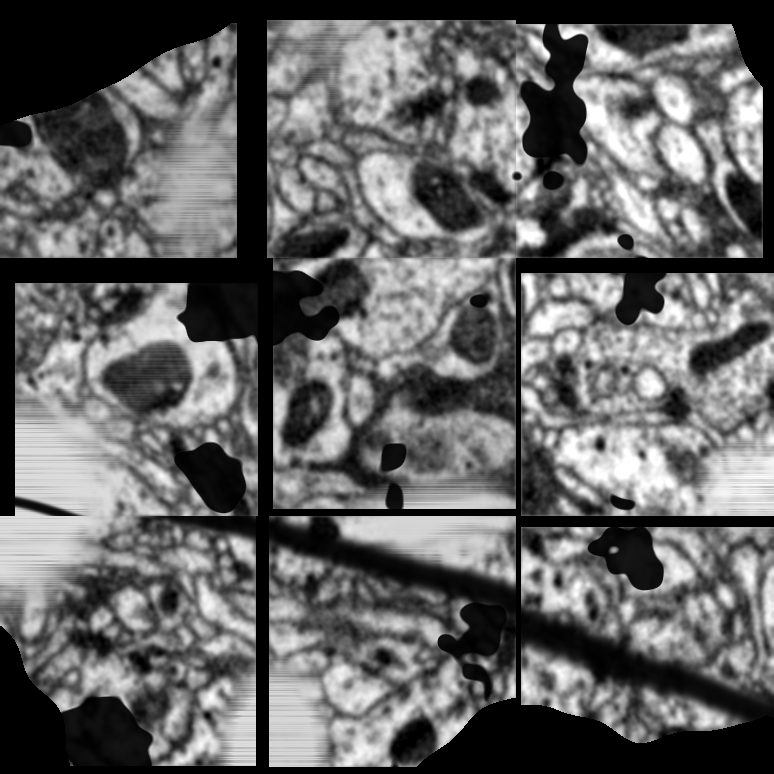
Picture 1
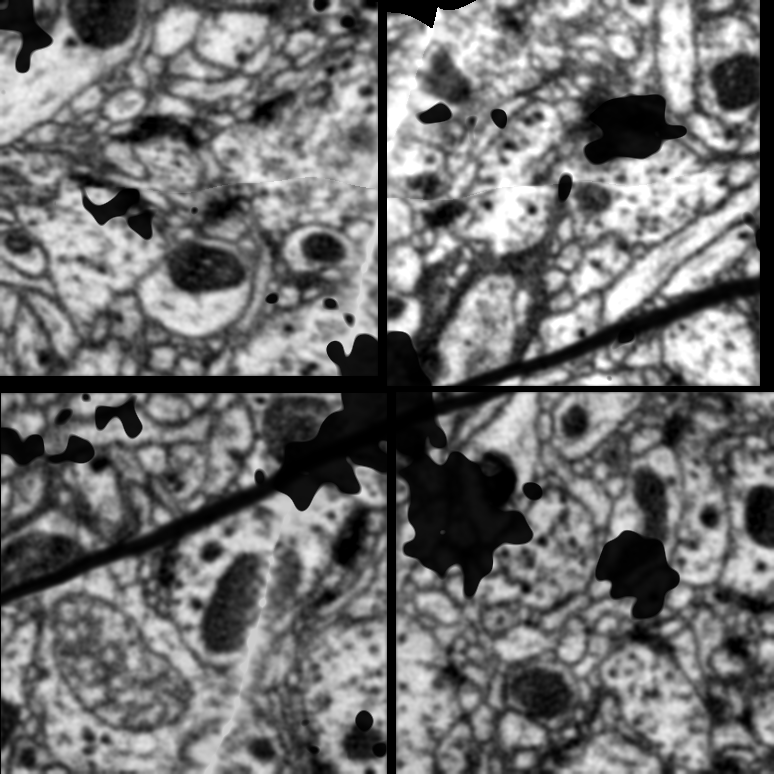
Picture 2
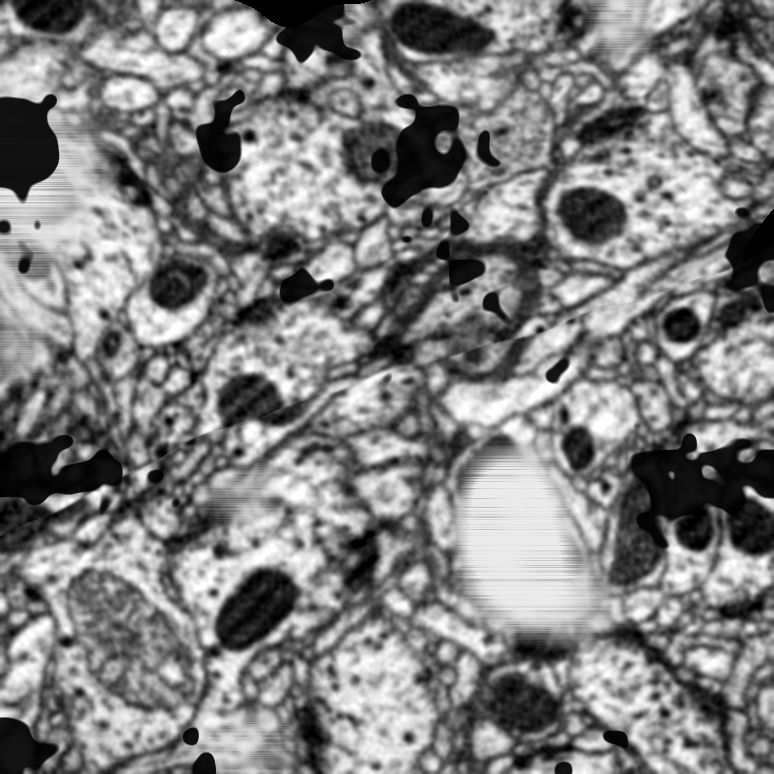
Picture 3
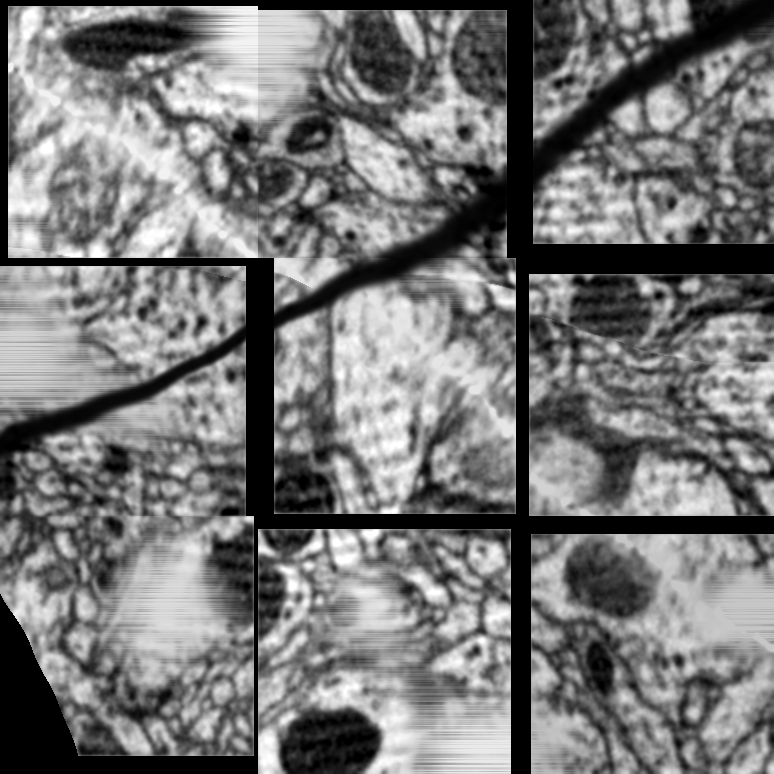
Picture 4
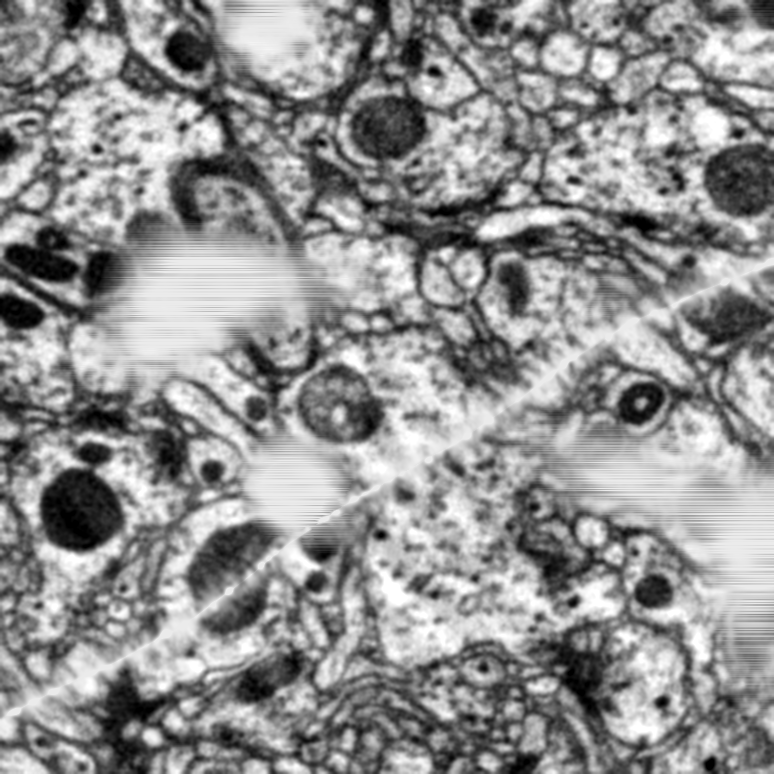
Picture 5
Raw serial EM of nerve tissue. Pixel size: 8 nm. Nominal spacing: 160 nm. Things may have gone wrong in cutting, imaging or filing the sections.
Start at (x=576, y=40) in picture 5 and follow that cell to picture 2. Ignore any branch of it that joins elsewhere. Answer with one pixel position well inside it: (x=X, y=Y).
(x=227, y=38)

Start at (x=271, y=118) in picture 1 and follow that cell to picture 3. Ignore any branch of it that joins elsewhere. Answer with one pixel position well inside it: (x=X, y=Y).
(x=57, y=326)

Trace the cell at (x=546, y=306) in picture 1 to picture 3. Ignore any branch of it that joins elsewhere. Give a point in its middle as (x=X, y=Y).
(x=335, y=264)

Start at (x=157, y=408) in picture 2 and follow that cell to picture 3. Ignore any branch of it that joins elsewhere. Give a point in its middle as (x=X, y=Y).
(x=148, y=399)

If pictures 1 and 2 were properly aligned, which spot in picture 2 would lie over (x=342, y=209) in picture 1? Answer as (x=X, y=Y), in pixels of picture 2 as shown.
(x=191, y=349)

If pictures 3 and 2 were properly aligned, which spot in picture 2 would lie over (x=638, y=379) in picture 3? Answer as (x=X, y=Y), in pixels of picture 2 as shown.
(x=608, y=360)

